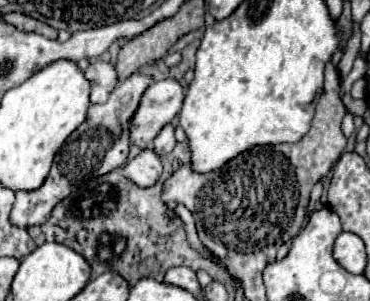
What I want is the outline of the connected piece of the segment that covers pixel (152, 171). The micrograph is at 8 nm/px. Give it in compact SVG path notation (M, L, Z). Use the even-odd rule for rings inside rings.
M143 149L123 167L123 175L139 187L151 187L161 175L161 161L153 149Z

